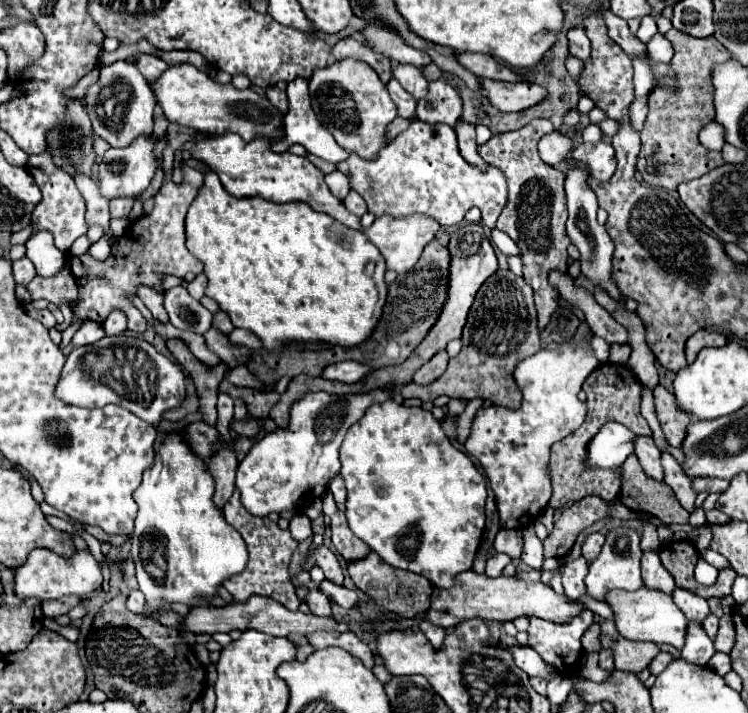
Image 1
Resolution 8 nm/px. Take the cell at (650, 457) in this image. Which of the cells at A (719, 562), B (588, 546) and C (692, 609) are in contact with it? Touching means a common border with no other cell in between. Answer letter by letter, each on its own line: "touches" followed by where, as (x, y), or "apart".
A: apart
B: apart
C: apart

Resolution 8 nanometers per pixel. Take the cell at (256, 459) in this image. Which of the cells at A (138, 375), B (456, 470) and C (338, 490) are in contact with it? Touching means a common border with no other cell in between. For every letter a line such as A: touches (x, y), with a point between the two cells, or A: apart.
A: apart
B: touches (351, 426)
C: touches (330, 480)

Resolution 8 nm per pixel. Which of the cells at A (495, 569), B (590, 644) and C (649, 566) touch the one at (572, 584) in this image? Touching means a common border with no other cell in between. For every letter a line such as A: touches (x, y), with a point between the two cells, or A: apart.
A: apart
B: apart
C: apart

